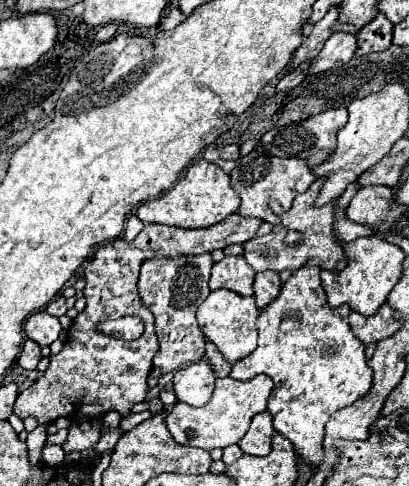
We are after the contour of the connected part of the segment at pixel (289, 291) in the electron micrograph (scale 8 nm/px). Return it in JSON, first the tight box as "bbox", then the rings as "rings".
{"bbox":[231,266,371,468],"rings":[[[303,266],[297,272],[293,272],[291,280],[283,284],[281,294],[259,312],[257,318],[257,332],[259,332],[259,346],[243,360],[233,362],[231,378],[235,380],[251,380],[251,376],[265,374],[273,380],[273,404],[267,406],[267,410],[273,416],[273,426],[279,434],[289,438],[295,446],[295,452],[303,458],[305,464],[311,464],[317,468],[321,464],[323,456],[323,434],[325,434],[325,422],[341,408],[347,408],[361,400],[369,388],[371,388],[371,368],[365,360],[365,346],[361,340],[355,338],[355,334],[349,330],[349,308],[339,306],[335,310],[329,308],[325,292],[321,288],[321,268],[319,266]]]}

